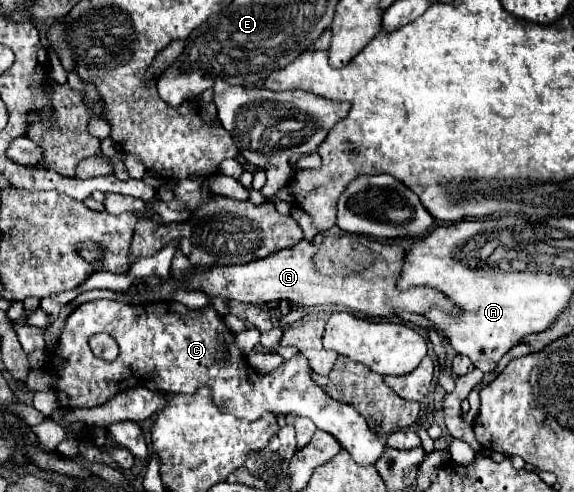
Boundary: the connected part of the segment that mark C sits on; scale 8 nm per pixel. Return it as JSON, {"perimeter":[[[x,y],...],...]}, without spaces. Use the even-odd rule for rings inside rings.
{"perimeter":[[[112,300],[84,302],[78,308],[74,308],[74,312],[66,320],[66,328],[62,332],[60,346],[56,352],[52,352],[52,358],[50,358],[50,370],[60,376],[56,392],[58,392],[58,400],[60,400],[62,408],[66,408],[66,402],[70,408],[100,406],[100,404],[108,402],[114,394],[118,394],[126,388],[134,388],[134,386],[146,386],[148,390],[162,392],[162,394],[166,394],[166,392],[196,394],[196,390],[200,386],[208,386],[212,390],[214,404],[220,410],[224,410],[236,418],[254,420],[254,418],[260,418],[260,414],[264,410],[270,410],[274,414],[308,416],[316,424],[316,428],[332,434],[340,442],[340,446],[344,450],[348,450],[348,454],[352,456],[352,460],[358,466],[376,464],[376,460],[384,452],[384,444],[380,442],[380,438],[374,434],[374,430],[368,428],[366,420],[358,412],[352,410],[352,406],[326,396],[326,392],[320,390],[320,386],[316,386],[312,382],[310,364],[306,362],[306,358],[302,354],[282,362],[280,368],[276,368],[270,374],[260,374],[260,372],[248,368],[244,364],[242,352],[238,350],[238,346],[234,342],[234,334],[228,330],[228,326],[216,314],[212,304],[208,304],[200,310],[188,310],[186,306],[182,306],[178,302],[150,302],[150,304],[138,304],[138,306],[112,302]],[[98,332],[110,334],[116,340],[116,344],[120,346],[120,354],[116,360],[108,362],[108,360],[102,360],[92,354],[92,350],[88,346],[88,338]]]}

